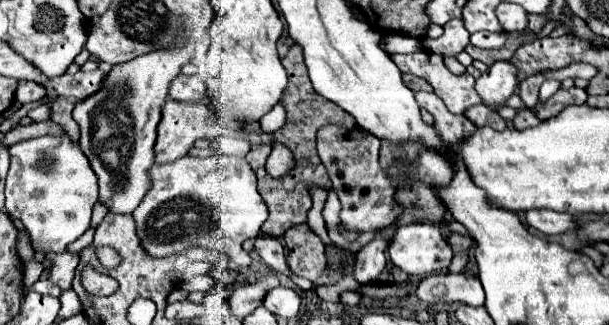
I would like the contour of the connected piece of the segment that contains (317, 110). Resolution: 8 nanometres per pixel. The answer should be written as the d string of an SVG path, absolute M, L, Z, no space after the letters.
M293 44L287 52L287 56L281 60L285 70L287 70L287 76L289 76L289 84L283 92L283 106L287 110L287 122L281 130L273 132L275 140L285 144L291 154L293 154L293 160L295 160L295 168L289 172L289 176L283 176L283 178L271 178L265 170L265 162L267 162L267 156L271 154L271 146L269 144L261 144L261 146L251 146L251 152L247 154L247 162L249 166L253 168L255 176L257 176L257 190L259 194L263 196L267 208L269 208L269 218L265 220L261 232L267 234L267 236L273 236L273 238L279 238L285 234L287 228L295 226L295 224L305 224L307 222L307 212L311 208L311 196L309 196L309 186L315 184L315 186L323 186L323 188L331 188L331 180L327 176L327 170L323 166L323 162L319 160L317 156L317 150L315 150L315 134L321 126L327 126L327 124L339 124L339 126L355 126L353 118L349 118L349 114L345 114L345 110L333 106L329 100L321 98L311 82L309 82L309 76L307 76L307 68L305 68L305 62L303 62L303 50L299 44Z

